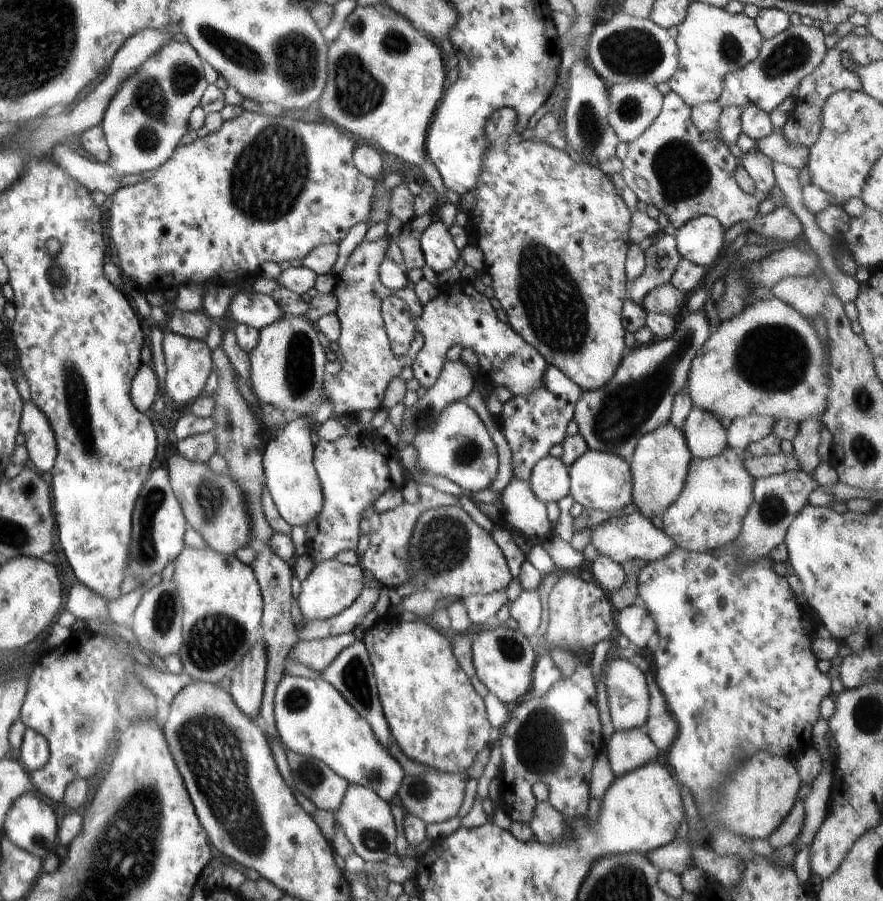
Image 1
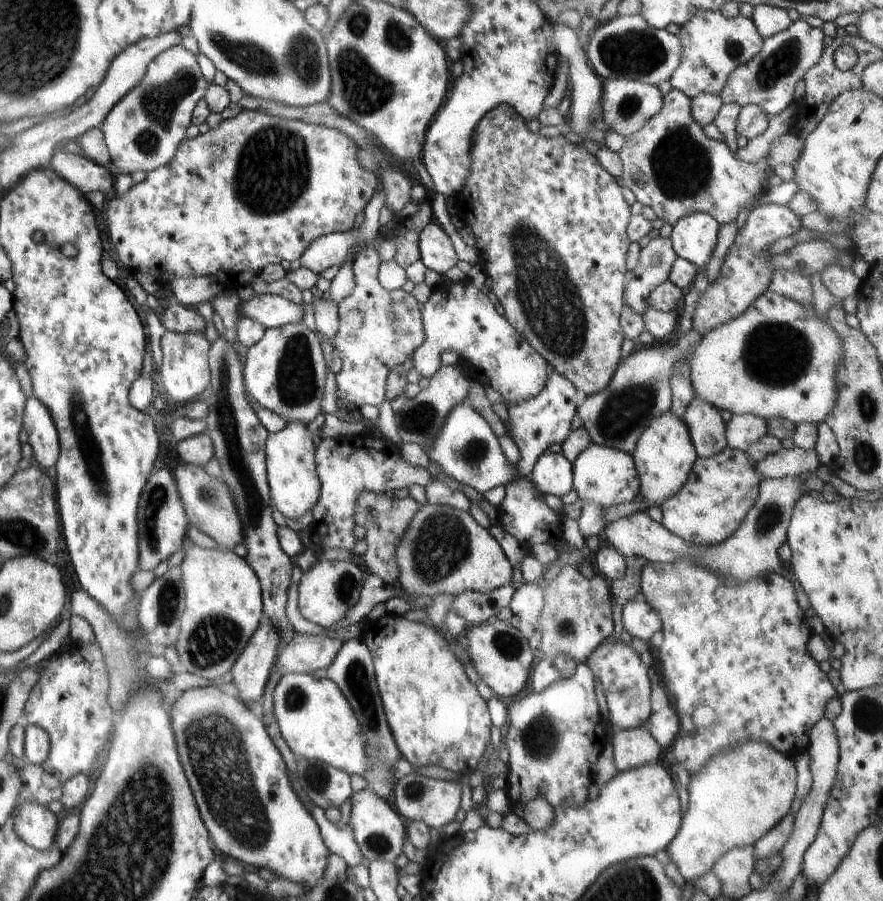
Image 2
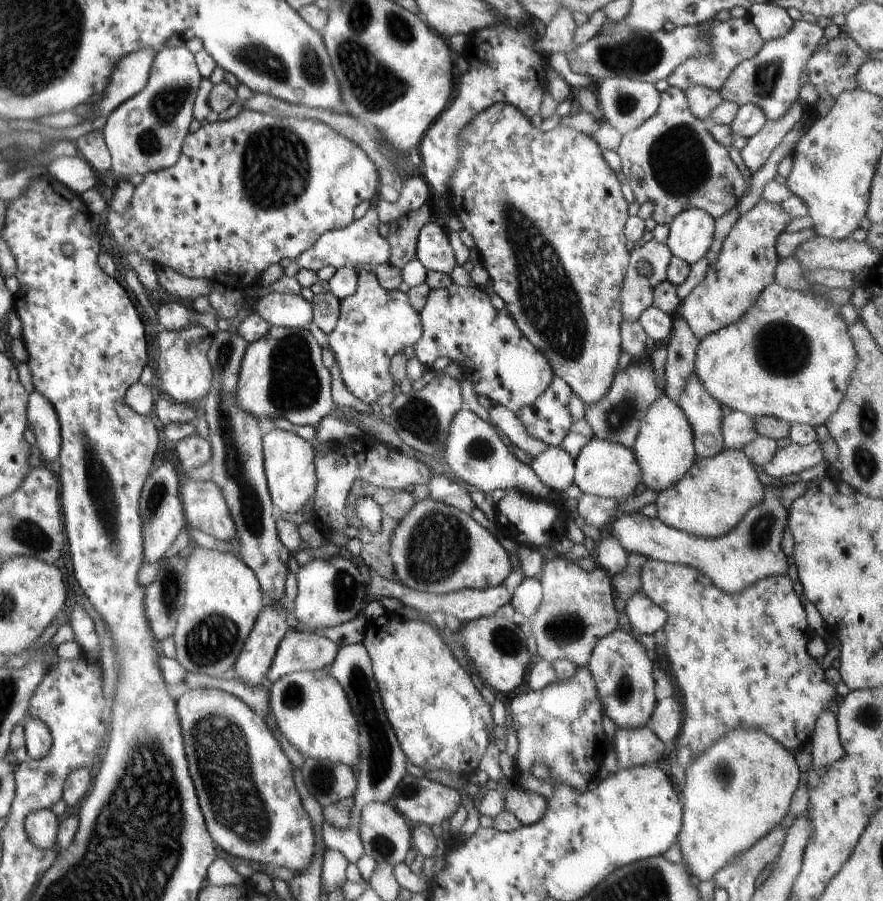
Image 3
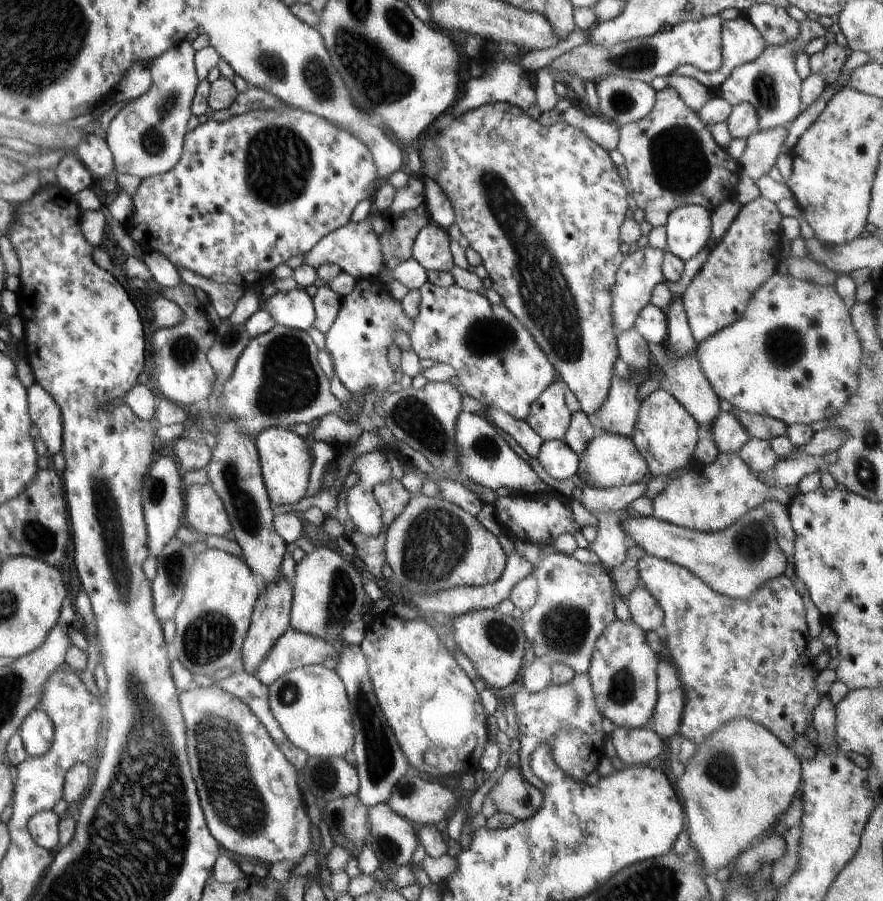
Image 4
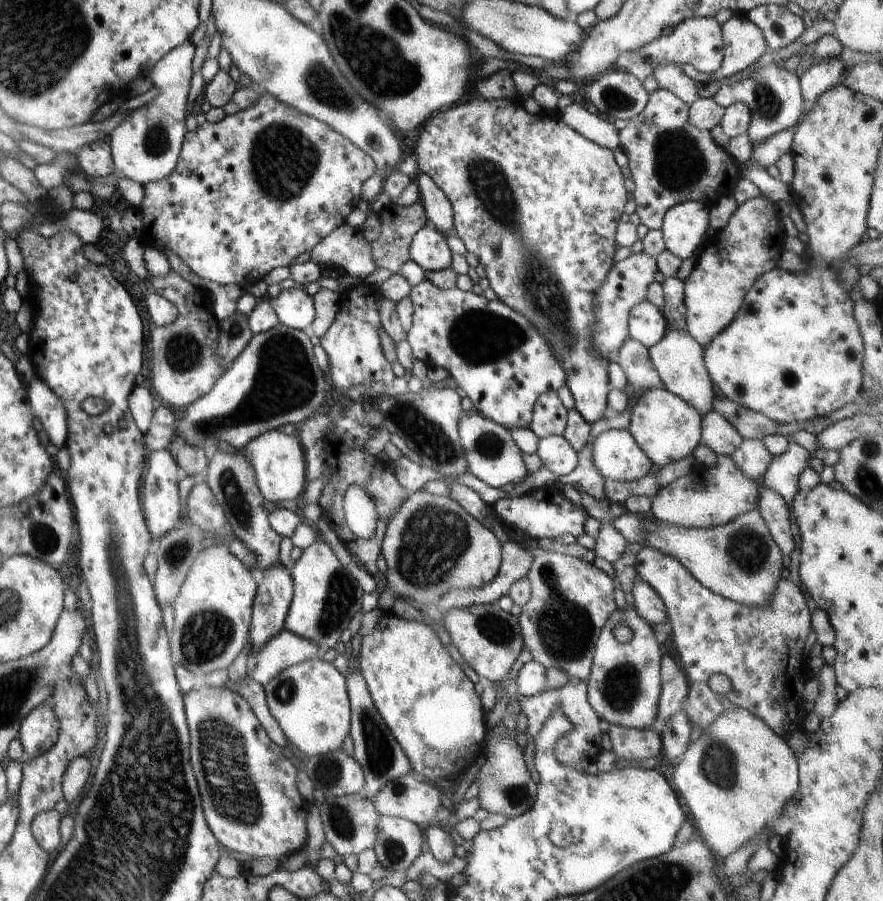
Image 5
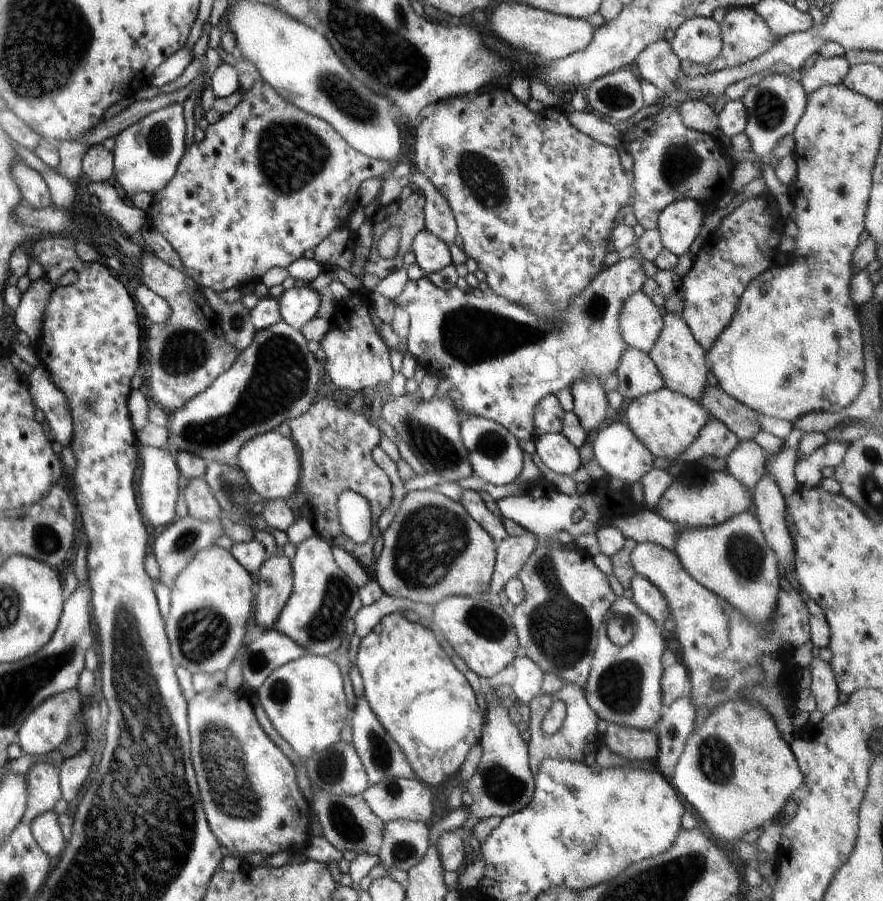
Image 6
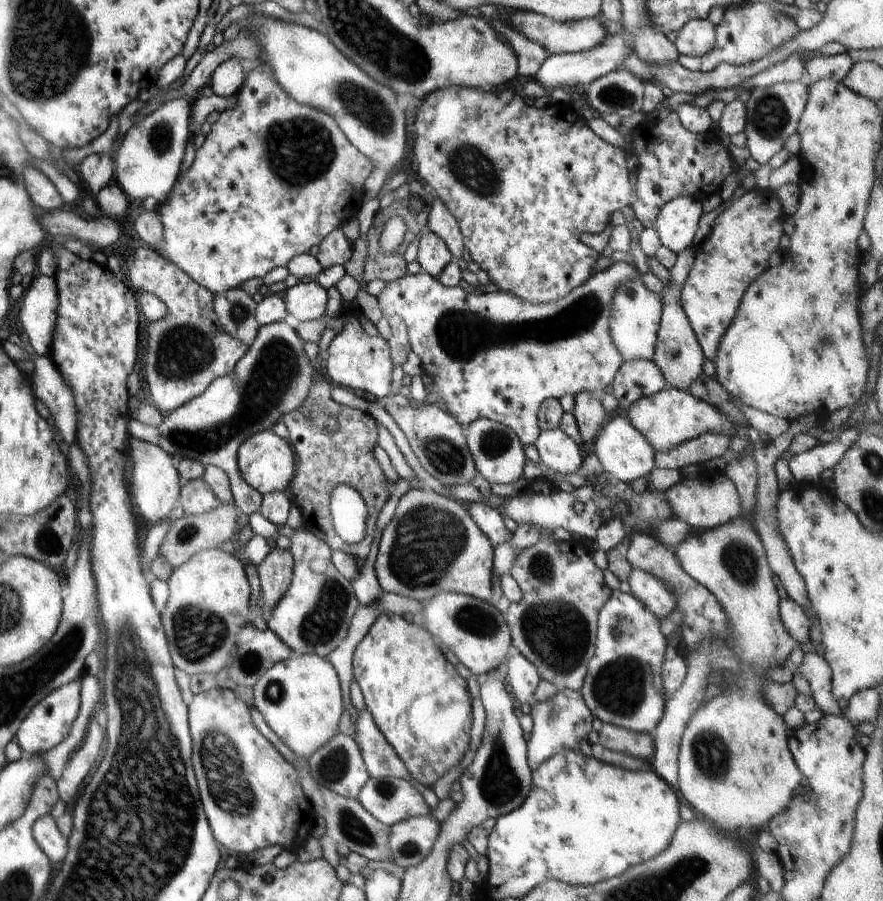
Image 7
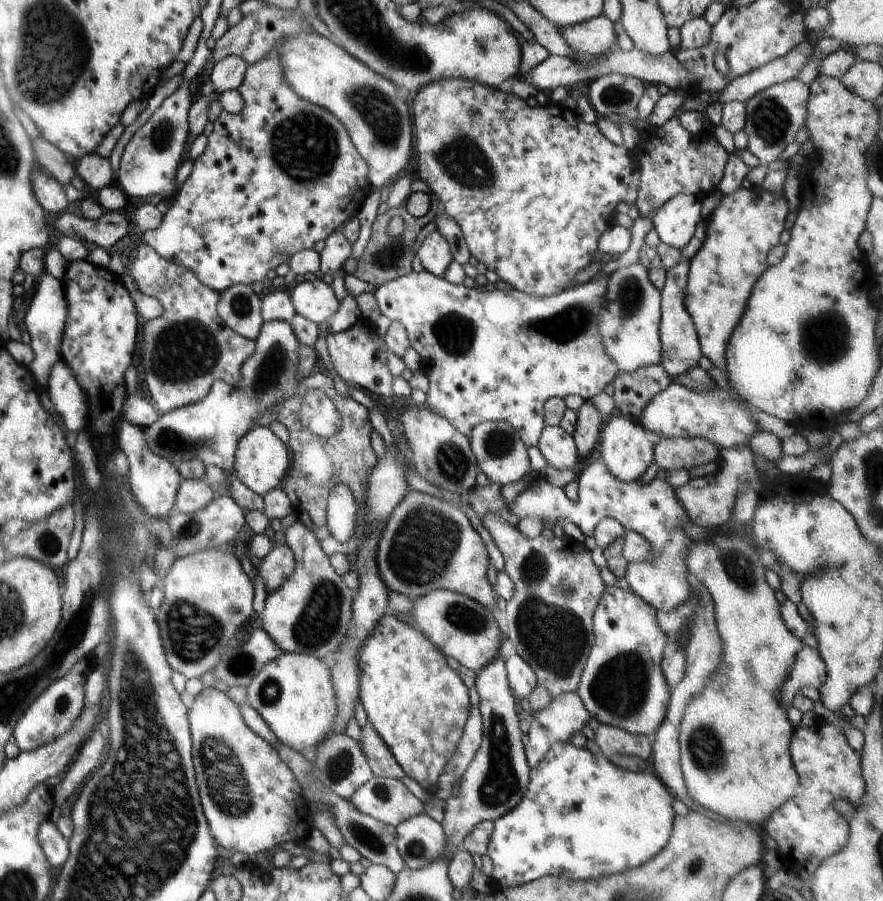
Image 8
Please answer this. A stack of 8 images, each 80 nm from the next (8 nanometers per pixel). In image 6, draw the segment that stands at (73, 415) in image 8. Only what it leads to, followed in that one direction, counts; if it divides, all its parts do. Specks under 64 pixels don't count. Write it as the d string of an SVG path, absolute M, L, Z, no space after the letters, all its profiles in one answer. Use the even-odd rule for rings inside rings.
M40 362L26 377L27 387L35 408L46 416L51 434L63 448L71 448L72 417L66 397L53 385L46 367Z

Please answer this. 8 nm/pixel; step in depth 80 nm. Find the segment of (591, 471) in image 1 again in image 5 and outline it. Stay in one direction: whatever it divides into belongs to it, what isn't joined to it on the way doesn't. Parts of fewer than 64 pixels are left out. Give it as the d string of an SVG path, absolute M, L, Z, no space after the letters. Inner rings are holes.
M611 429L597 436L593 463L604 479L629 483L653 472L653 462L627 430Z

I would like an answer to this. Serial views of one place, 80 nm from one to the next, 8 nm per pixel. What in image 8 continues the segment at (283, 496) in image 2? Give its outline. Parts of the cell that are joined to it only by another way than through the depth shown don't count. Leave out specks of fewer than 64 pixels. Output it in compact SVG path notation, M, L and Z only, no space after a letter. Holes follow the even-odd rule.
M254 426L240 438L234 454L234 476L248 490L252 490L252 493L263 498L266 493L282 487L289 469L291 469L290 449L269 427Z

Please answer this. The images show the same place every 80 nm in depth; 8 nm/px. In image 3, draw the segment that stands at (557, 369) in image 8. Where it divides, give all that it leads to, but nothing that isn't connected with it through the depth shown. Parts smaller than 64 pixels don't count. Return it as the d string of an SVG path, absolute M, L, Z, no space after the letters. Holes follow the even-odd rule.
M652 239L640 248L630 251L629 263L625 270L623 285L620 291L620 310L623 320L639 320L640 315L653 305L653 292L656 286L667 278L667 268L672 258L670 247ZM452 282L447 288L431 289L419 315L423 333L413 348L417 361L425 366L425 370L432 369L435 359L446 356L451 362L463 368L465 376L472 381L478 395L485 394L493 404L505 406L514 414L522 407L533 403L555 377L547 358L544 358L544 355L520 332L510 315L494 309L489 296L482 288Z

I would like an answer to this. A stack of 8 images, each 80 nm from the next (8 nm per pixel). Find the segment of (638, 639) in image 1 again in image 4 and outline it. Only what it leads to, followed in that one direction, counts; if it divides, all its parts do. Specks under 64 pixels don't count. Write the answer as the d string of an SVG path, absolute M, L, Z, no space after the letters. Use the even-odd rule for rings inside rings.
M642 584L629 594L627 600L631 619L646 633L662 626L664 611Z

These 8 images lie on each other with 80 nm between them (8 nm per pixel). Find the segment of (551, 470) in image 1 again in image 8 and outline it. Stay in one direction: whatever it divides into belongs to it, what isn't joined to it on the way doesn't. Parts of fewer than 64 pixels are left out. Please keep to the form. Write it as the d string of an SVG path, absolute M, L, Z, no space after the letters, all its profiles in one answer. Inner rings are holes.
M545 426L540 434L538 450L548 465L556 470L576 470L579 464L573 436L560 426Z

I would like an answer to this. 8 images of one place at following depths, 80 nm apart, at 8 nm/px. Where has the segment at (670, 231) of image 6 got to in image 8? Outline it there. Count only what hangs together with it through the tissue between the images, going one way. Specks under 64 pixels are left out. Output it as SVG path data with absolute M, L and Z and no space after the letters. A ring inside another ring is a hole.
M680 194L668 200L653 217L654 229L661 241L682 251L694 237L696 224L701 218L702 201L690 194Z

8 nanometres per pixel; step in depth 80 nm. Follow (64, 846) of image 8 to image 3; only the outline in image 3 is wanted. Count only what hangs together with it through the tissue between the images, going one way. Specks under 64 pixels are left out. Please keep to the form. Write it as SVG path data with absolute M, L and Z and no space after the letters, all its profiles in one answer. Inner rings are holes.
M38 809L25 816L24 828L28 840L38 848L56 848L60 817L50 809Z

